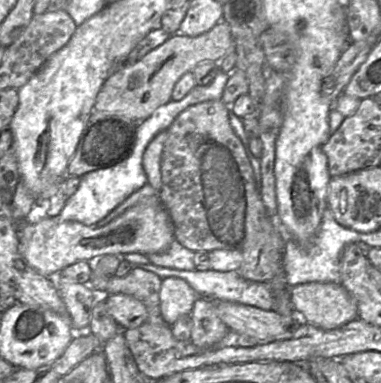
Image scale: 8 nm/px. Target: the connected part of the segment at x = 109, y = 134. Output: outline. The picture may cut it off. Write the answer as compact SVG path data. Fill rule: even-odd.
M93 111L69 161L67 176L82 177L91 171L108 168L122 161L134 146L138 123L123 115Z

